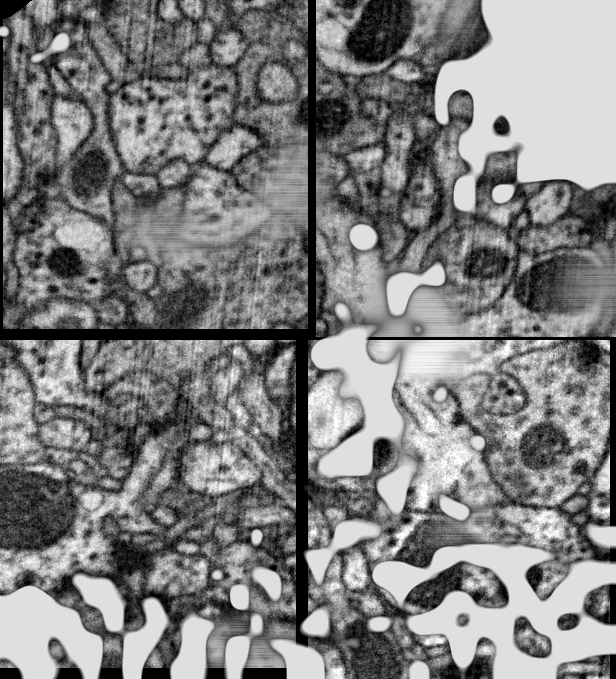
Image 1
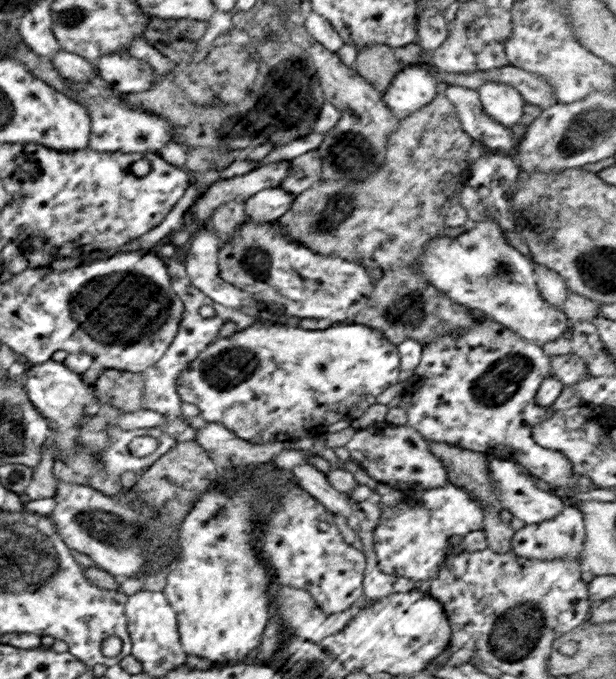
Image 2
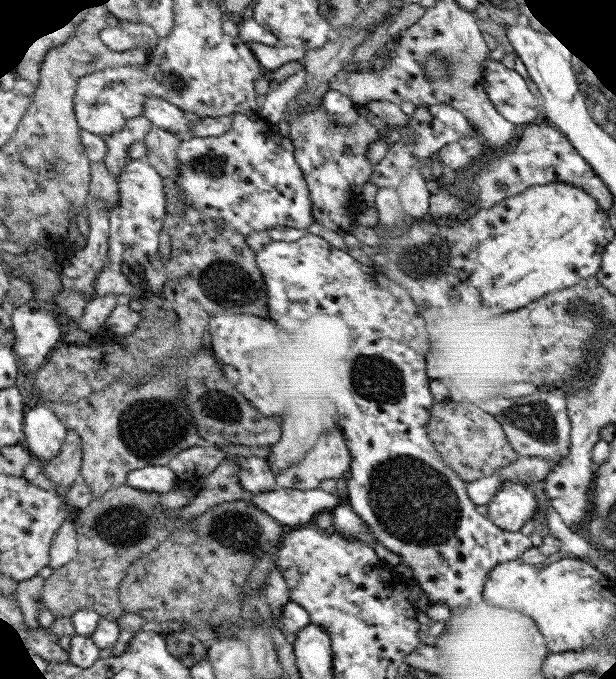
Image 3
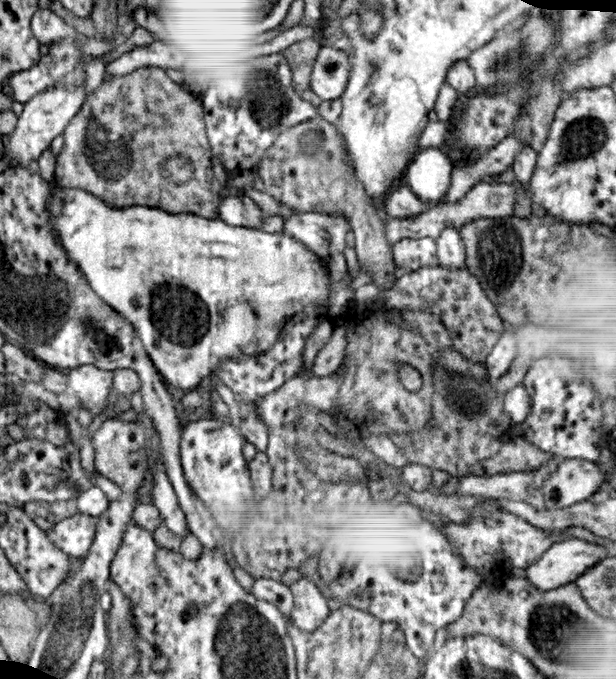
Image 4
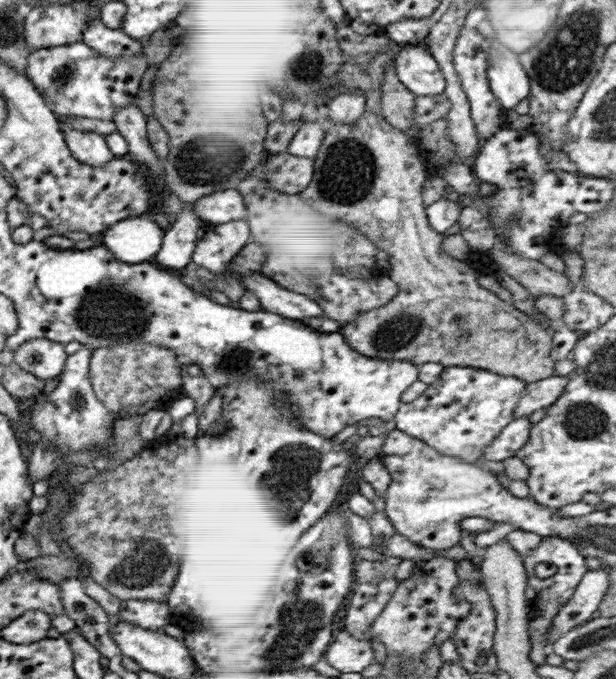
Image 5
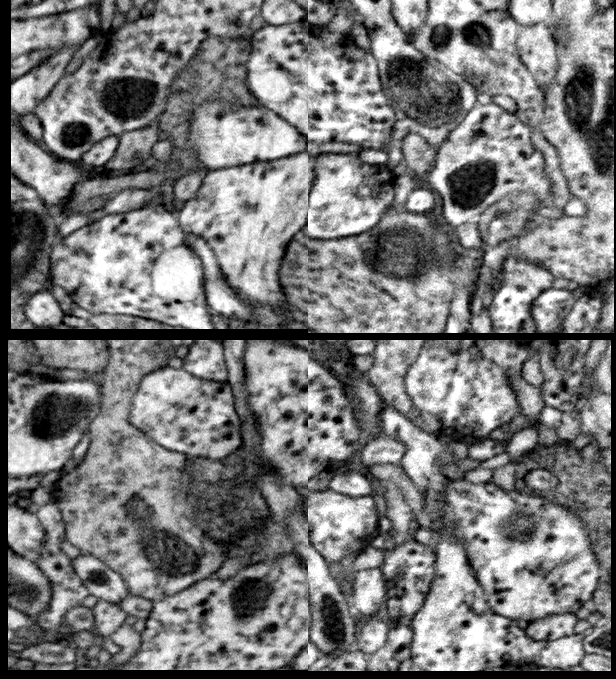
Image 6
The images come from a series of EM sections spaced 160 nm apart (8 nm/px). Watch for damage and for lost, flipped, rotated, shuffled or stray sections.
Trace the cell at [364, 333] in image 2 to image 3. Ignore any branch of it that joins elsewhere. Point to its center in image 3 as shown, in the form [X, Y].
[364, 339]

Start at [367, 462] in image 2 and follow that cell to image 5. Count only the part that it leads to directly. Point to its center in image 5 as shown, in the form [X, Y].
[429, 494]

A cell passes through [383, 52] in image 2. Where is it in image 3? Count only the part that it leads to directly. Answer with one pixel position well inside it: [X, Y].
[62, 469]

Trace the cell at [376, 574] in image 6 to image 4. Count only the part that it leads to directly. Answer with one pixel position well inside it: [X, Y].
[91, 385]

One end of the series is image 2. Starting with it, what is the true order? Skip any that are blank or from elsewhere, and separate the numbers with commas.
2, 3, 5, 4, 1, 6

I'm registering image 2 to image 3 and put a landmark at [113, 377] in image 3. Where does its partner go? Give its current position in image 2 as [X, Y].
[413, 171]

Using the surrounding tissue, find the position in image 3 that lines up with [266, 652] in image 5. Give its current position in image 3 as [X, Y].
[566, 158]

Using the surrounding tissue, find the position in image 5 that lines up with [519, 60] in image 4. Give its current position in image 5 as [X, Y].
[6, 162]

